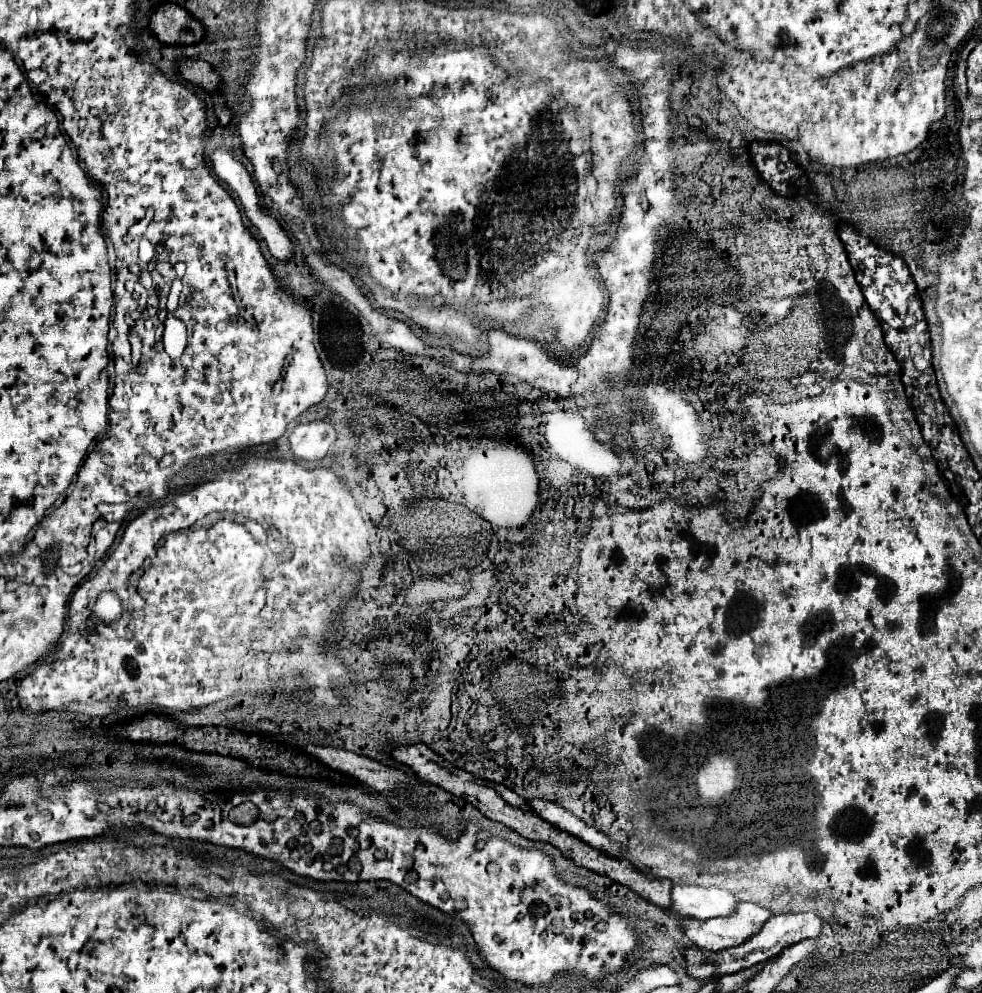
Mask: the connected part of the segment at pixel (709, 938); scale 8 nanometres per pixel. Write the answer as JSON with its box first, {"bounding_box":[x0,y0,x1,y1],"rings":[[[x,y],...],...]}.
{"bounding_box":[680,903,770,951],"rings":[[[738,903],[736,909],[726,917],[714,917],[698,921],[692,917],[680,919],[684,935],[704,951],[722,951],[728,947],[742,945],[754,935],[770,917],[770,911],[754,903]]]}

